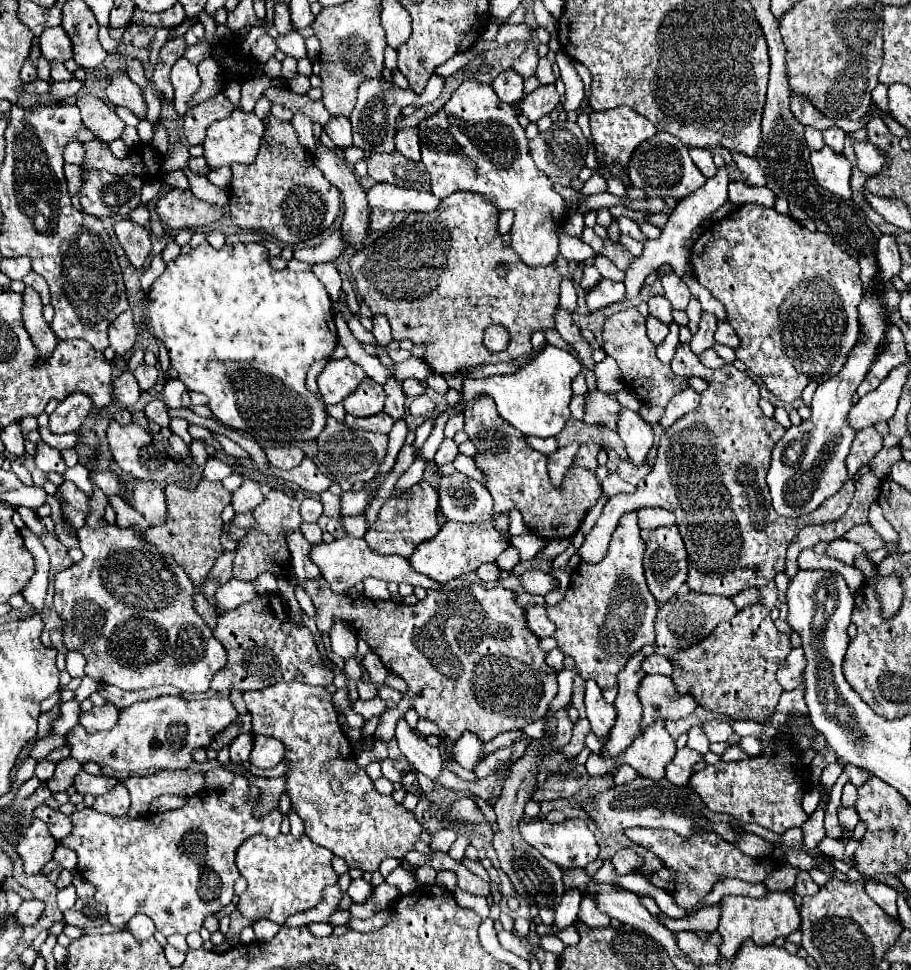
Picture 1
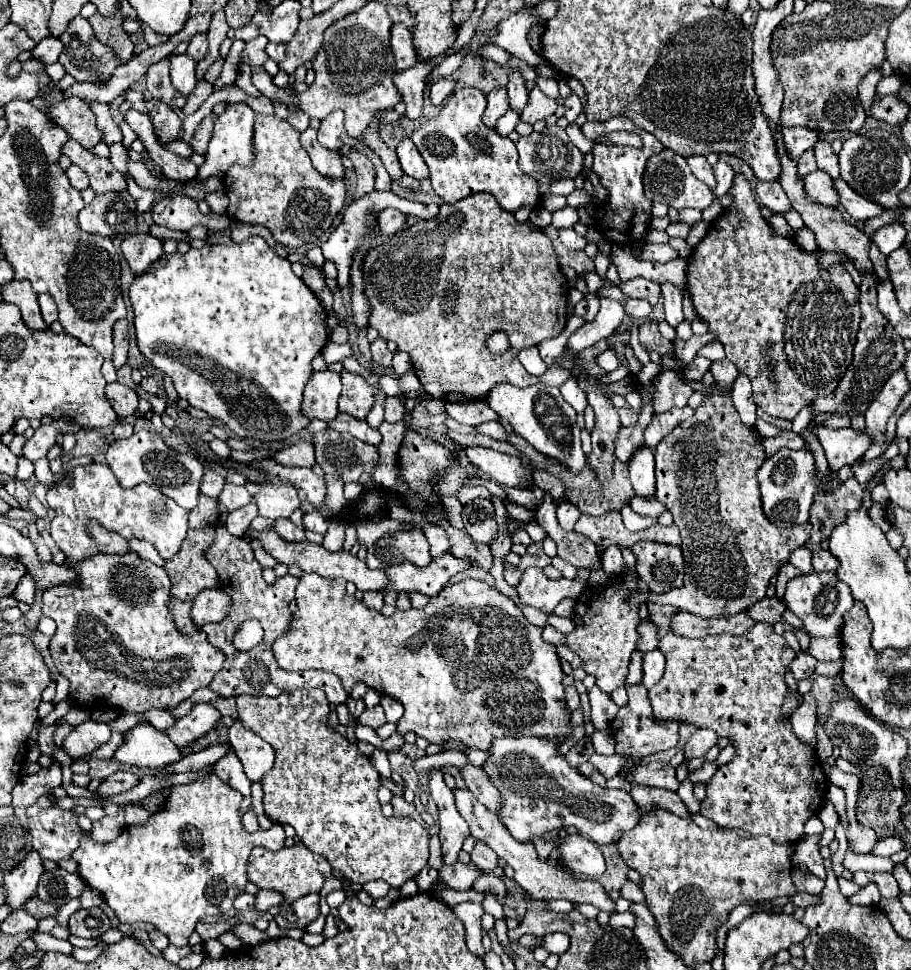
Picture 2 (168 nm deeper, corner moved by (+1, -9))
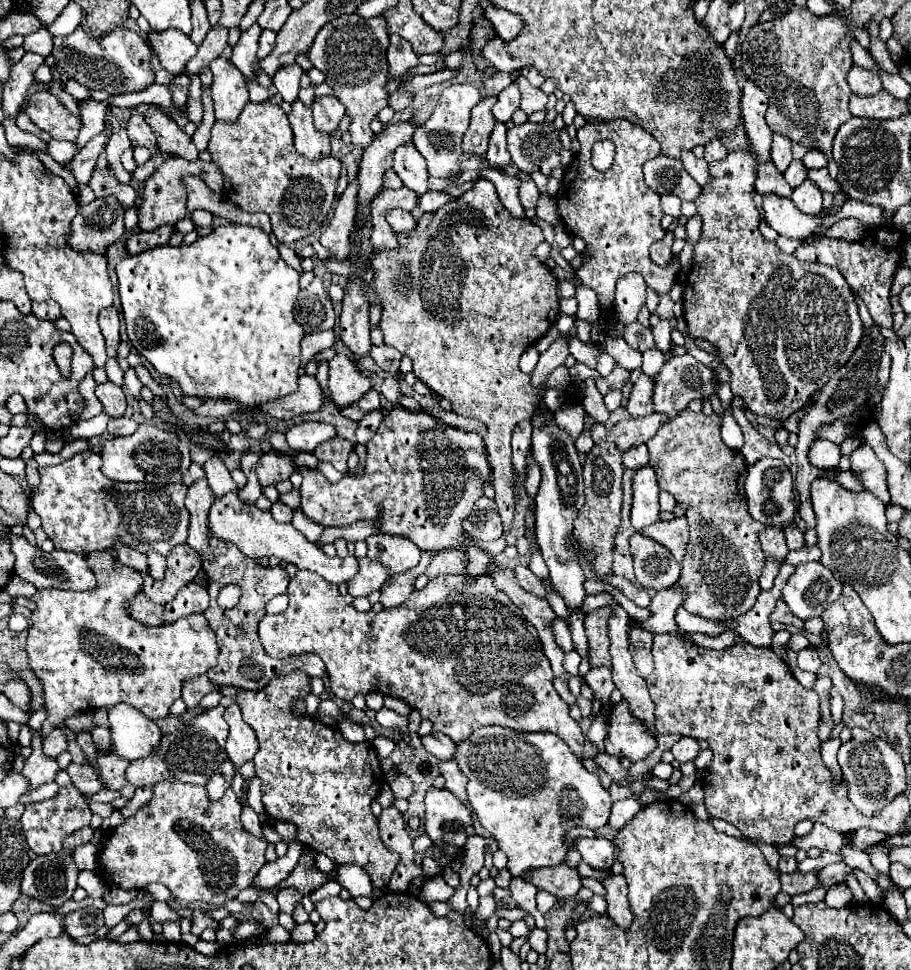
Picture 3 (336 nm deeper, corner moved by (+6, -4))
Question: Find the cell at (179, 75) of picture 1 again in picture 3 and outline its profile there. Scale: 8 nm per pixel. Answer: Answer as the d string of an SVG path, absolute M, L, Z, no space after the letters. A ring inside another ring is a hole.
M169 28L165 32L149 30L147 42L161 60L161 66L171 74L181 74L189 58L197 54L197 46L193 44L193 40L189 40L187 34L177 32L175 28Z

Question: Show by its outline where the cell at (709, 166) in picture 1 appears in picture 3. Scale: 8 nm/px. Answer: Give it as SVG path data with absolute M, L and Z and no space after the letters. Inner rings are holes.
M685 150L685 152L681 152L681 162L683 162L683 166L685 166L685 170L689 172L689 176L691 178L695 178L695 182L699 184L699 186L703 186L703 184L707 184L711 178L709 178L709 168L707 168L707 162L701 158L695 158L693 156L693 152L689 152L689 150Z

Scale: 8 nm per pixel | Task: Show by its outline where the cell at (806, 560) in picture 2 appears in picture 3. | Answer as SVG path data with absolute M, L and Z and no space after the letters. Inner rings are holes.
M787 526L785 528L785 538L787 538L787 548L789 550L801 550L805 546L803 532L797 526Z

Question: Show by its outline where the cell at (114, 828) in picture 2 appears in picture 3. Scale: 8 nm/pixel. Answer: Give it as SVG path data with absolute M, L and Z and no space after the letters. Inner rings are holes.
M91 826L83 828L83 830L77 830L73 832L69 838L65 838L65 848L61 848L61 852L53 852L53 854L45 854L45 856L37 856L35 860L29 862L29 866L25 868L23 872L23 882L21 882L21 892L29 898L35 898L35 900L41 900L45 904L51 904L51 906L61 906L65 904L67 900L71 900L73 896L73 890L77 888L77 866L73 862L73 850L81 844L87 844L91 842L95 830Z

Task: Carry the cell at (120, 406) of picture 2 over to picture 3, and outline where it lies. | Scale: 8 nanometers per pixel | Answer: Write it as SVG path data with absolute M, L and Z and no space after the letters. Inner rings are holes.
M105 382L105 384L99 384L97 390L95 390L99 402L103 404L103 412L109 414L111 418L119 418L123 416L125 408L127 408L127 400L125 400L125 394L121 390L121 386L117 384L111 384L111 382Z

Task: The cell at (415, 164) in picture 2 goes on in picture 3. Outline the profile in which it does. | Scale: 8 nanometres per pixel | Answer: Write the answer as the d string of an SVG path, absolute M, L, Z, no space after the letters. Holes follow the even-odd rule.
M409 142L395 150L393 170L403 180L403 186L413 190L417 196L423 196L427 192L427 164L425 158L417 152L415 144Z

